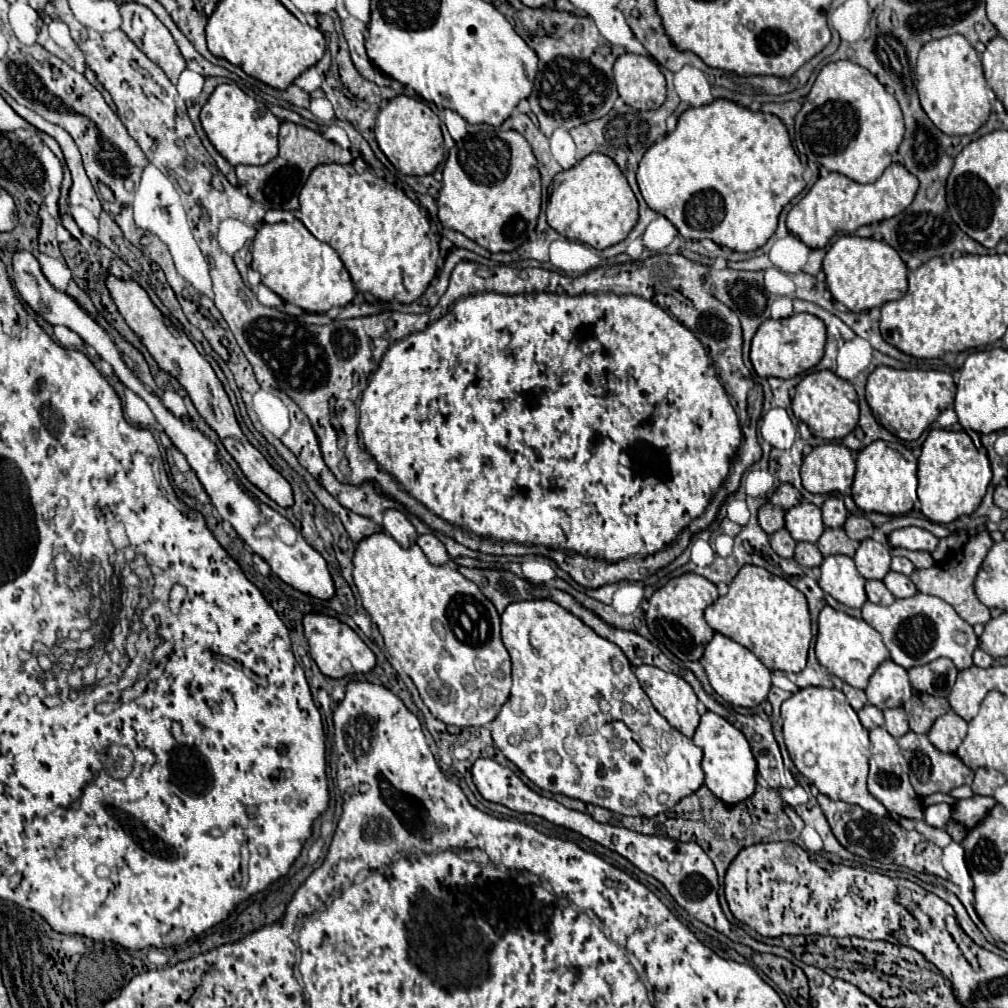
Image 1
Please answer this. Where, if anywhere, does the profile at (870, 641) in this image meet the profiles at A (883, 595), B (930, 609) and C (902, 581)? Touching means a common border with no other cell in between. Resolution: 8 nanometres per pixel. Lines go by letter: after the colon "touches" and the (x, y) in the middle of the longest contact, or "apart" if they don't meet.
A: apart
B: touches (879, 635)
C: apart

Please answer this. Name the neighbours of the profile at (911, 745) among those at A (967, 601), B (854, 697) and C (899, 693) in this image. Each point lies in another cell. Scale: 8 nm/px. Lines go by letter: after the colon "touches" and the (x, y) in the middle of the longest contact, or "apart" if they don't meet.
A: apart
B: apart
C: apart

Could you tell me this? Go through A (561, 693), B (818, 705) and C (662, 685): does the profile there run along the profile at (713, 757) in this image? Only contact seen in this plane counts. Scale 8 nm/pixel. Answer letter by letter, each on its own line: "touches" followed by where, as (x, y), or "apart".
A: touches (701, 759)
B: apart
C: touches (696, 727)

